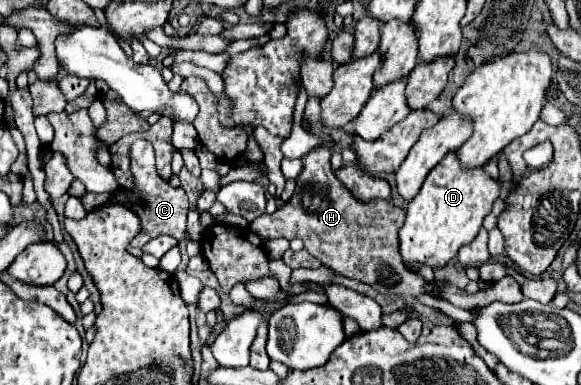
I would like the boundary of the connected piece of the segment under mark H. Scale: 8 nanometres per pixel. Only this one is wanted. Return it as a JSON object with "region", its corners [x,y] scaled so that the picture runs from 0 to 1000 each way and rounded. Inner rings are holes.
{"region":[[[532,252],[525,304],[535,319],[535,340],[549,356],[559,356],[566,377],[539,387],[532,403],[522,408],[522,444],[511,460],[508,506],[470,558],[449,558],[446,569],[439,569],[432,579],[432,600],[439,600],[449,621],[515,616],[525,631],[525,647],[559,694],[590,719],[625,730],[656,766],[731,766],[735,730],[725,714],[701,704],[687,668],[683,605],[697,574],[697,548],[663,517],[618,527],[618,517],[611,517],[570,444],[566,382],[573,377],[573,366],[556,345],[559,335],[549,319],[549,252]]]}

